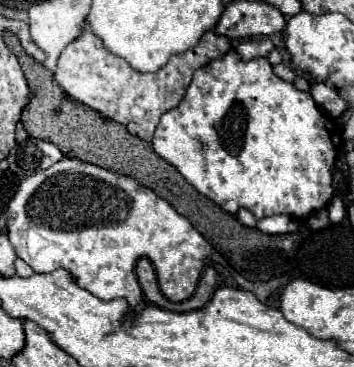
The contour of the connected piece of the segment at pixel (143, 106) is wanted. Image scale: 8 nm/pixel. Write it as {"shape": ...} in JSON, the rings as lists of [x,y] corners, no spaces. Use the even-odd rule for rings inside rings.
{"shape":[[[86,30],[60,54],[54,78],[74,100],[90,106],[92,110],[98,110],[102,116],[110,120],[124,124],[130,134],[136,134],[142,140],[152,140],[160,116],[180,104],[180,100],[186,94],[186,88],[192,82],[194,72],[206,66],[208,62],[222,58],[230,50],[230,40],[210,30],[200,38],[200,42],[194,48],[182,54],[174,54],[162,70],[154,74],[140,74],[132,70],[128,62],[124,62],[122,58],[110,54],[102,46],[100,38]]]}

